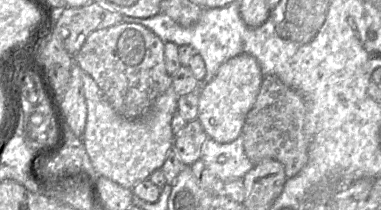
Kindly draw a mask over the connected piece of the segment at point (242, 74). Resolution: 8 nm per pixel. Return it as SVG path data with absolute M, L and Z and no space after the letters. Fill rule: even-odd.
M247 53L223 63L213 79L199 93L197 120L208 137L218 143L230 143L242 132L246 116L253 107L263 74L255 57Z

